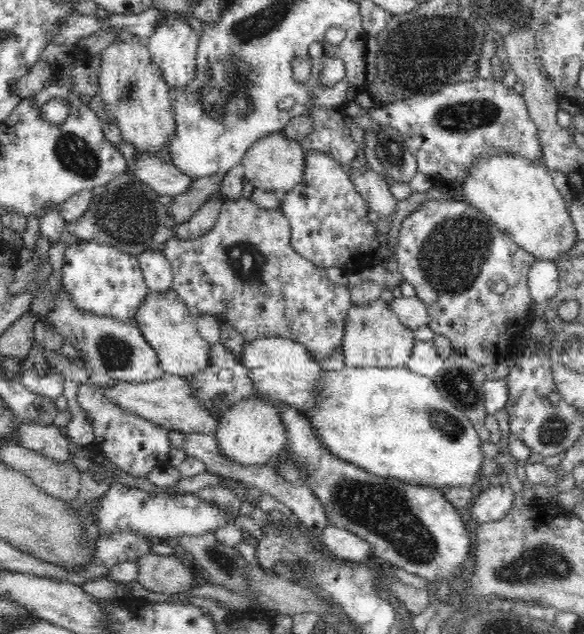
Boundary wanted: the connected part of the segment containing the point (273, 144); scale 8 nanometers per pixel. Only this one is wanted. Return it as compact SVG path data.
M275 131L259 139L247 150L242 160L245 167L244 177L254 188L269 190L282 196L303 182L306 166L305 155L306 150L301 143L287 139L281 131Z

